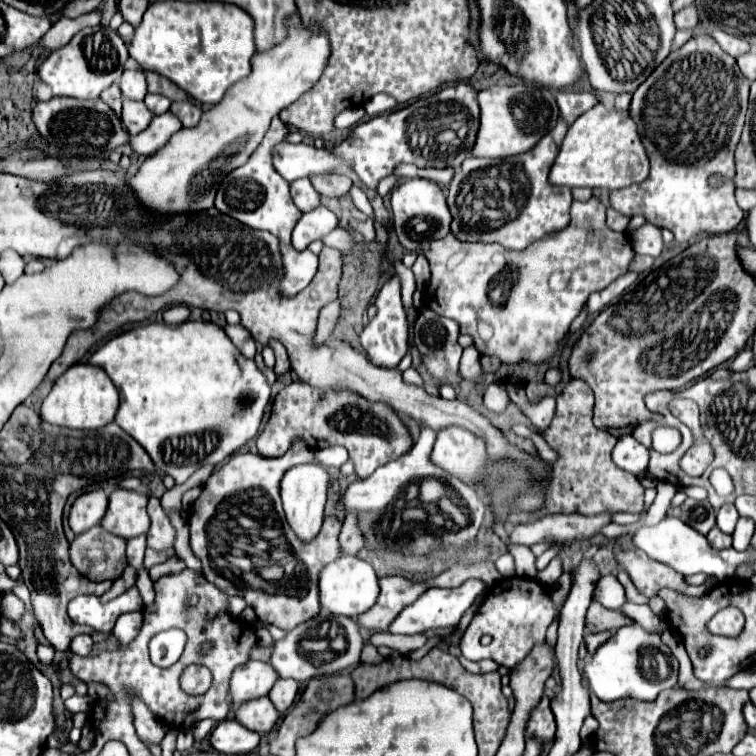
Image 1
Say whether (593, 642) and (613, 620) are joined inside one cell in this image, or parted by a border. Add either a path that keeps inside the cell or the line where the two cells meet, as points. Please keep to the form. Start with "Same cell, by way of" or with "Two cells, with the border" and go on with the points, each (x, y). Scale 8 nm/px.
Two cells, with the border (586, 631), (590, 633), (601, 633), (604, 631), (613, 632)

